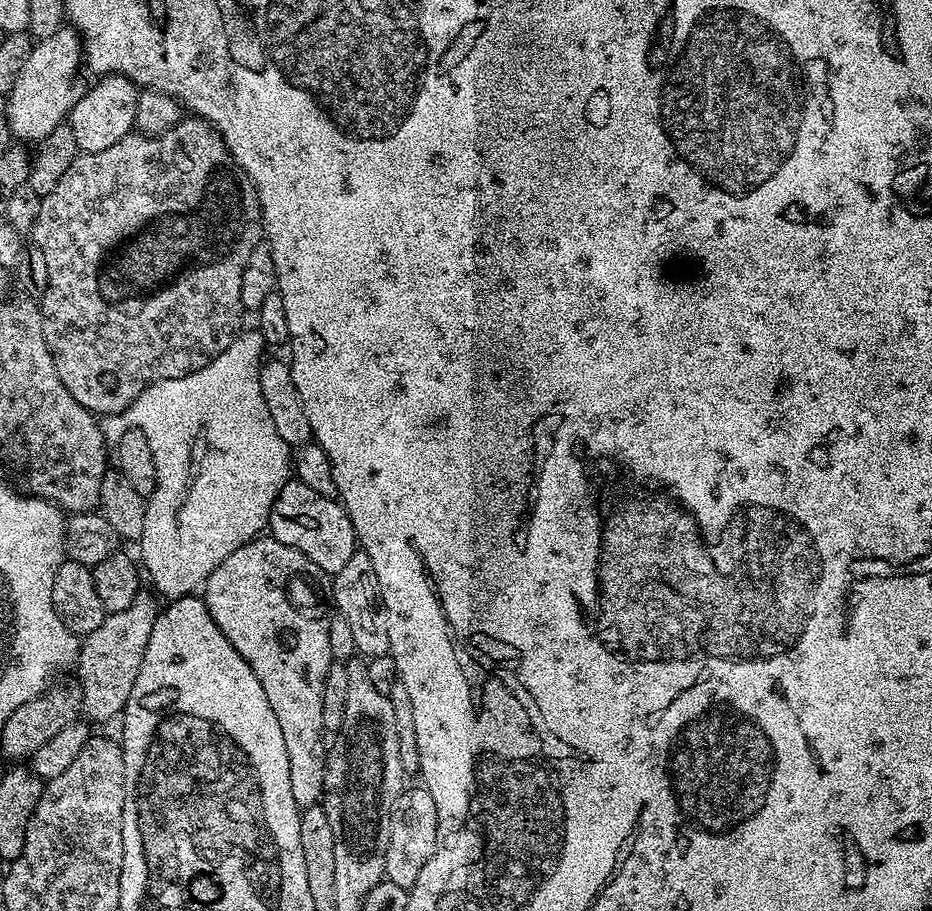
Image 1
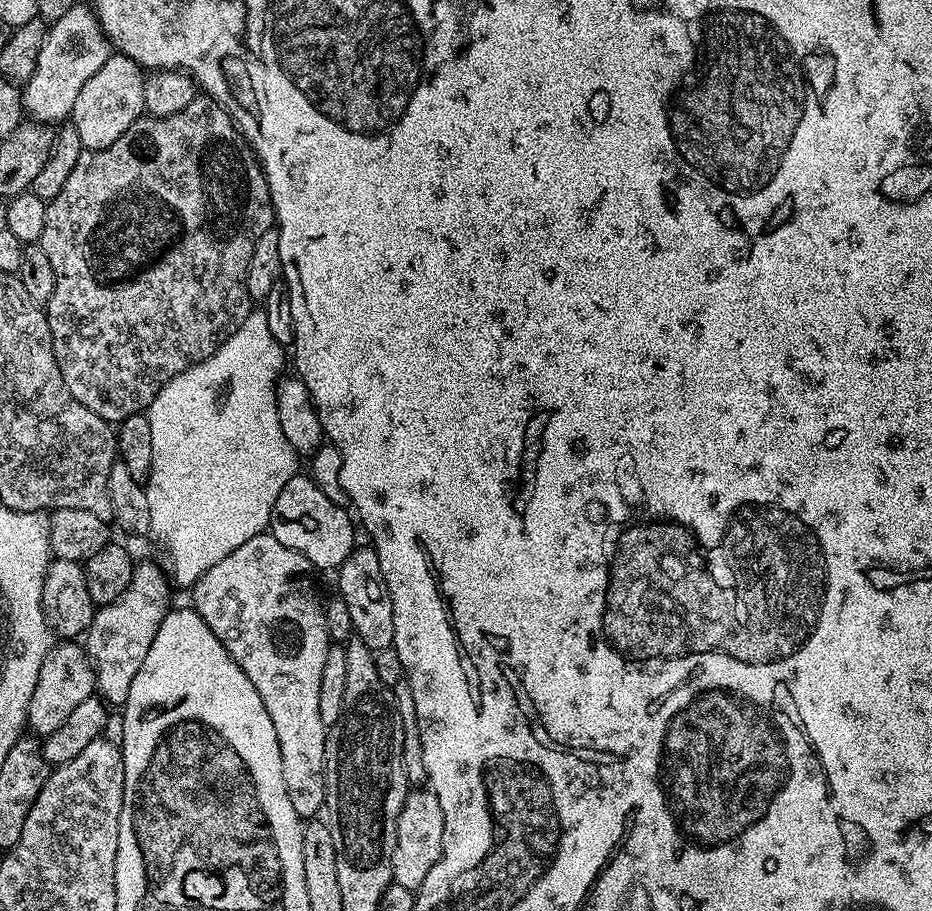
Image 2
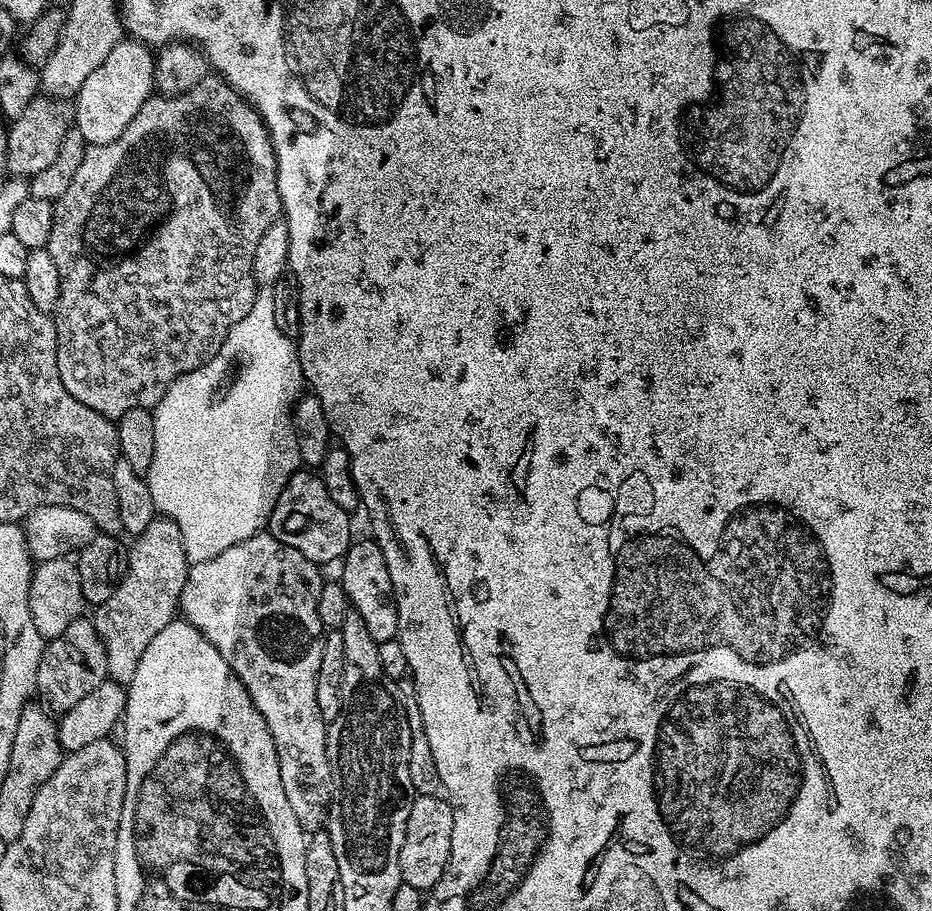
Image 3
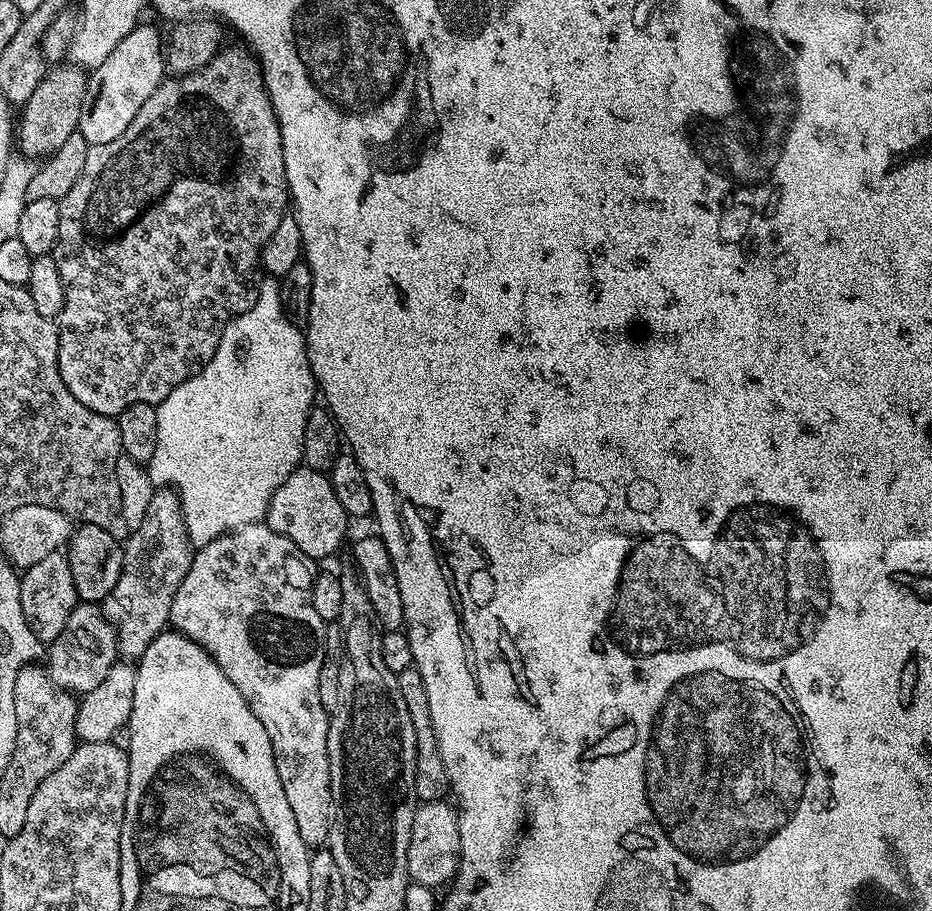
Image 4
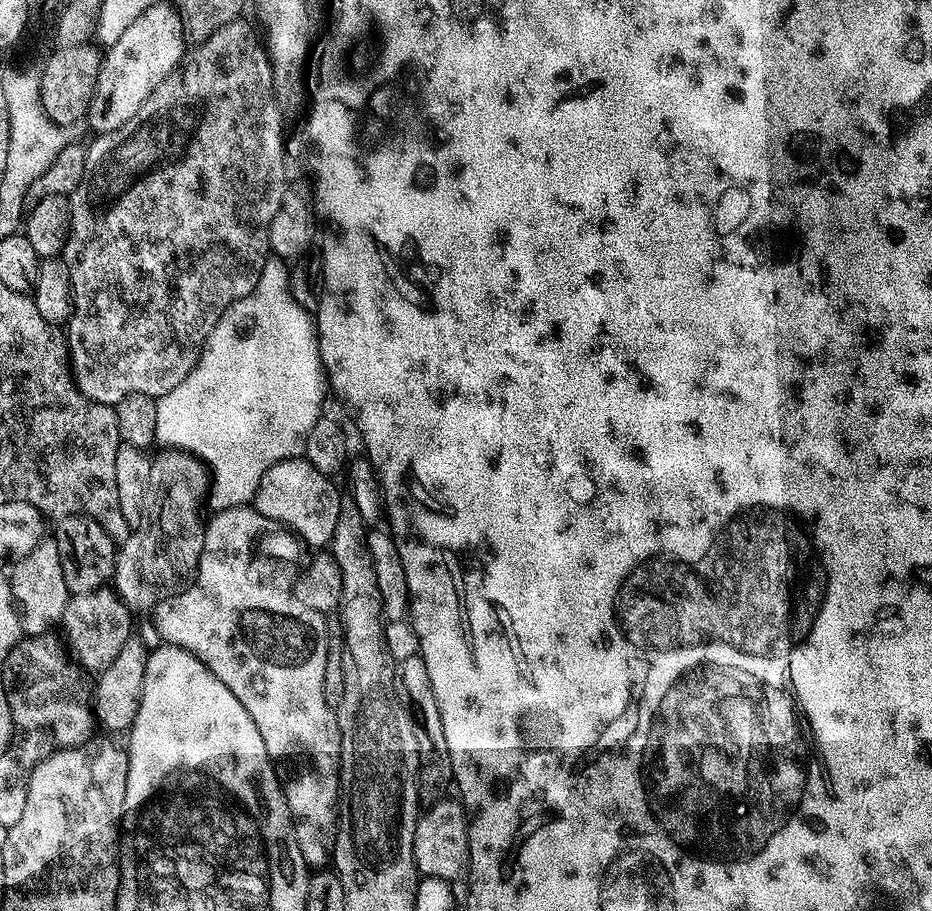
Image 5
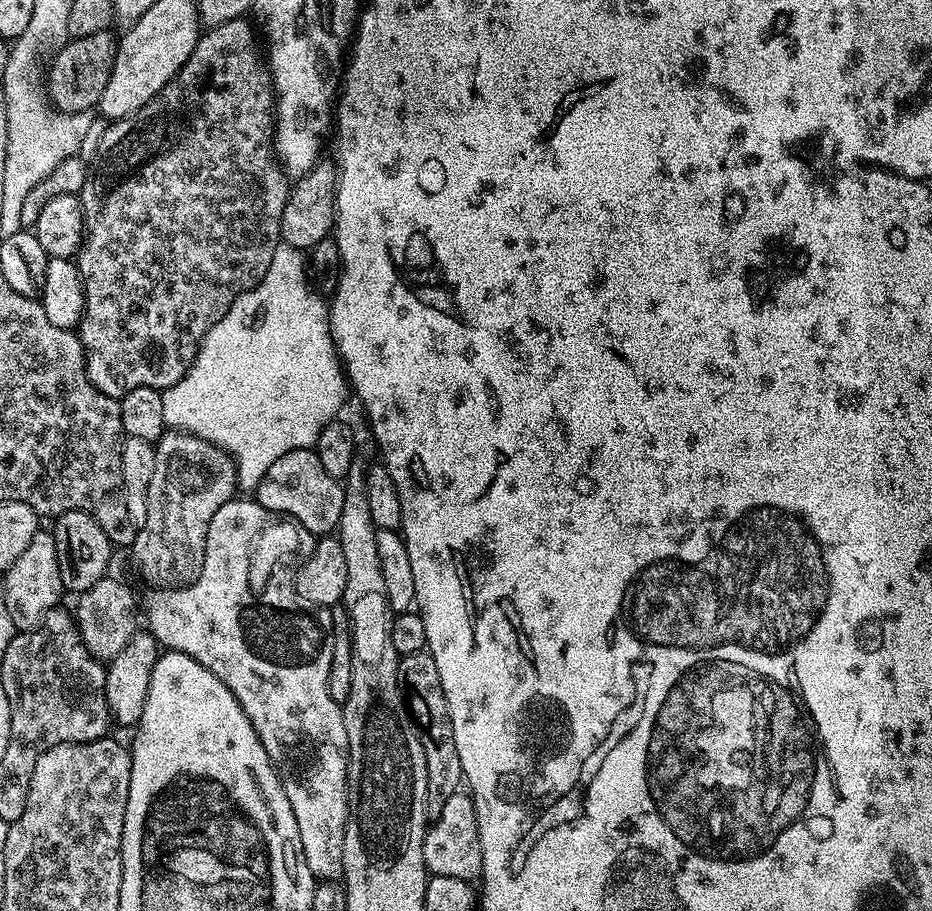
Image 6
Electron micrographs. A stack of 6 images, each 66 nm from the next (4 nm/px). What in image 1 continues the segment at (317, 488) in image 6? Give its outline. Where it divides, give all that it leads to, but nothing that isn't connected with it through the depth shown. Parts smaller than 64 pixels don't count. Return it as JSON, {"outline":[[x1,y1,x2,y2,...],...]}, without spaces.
{"outline":[[289,479,270,510,267,531,286,546,294,546,321,573,335,574,358,551,356,531,339,499,310,490,301,480]]}

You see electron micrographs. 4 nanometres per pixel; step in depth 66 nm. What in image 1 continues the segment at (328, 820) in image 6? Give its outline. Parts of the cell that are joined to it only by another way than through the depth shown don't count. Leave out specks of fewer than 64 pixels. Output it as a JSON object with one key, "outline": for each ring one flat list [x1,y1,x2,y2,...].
{"outline":[[264,534,234,550,202,585,202,599,210,610,210,618,214,618,218,630,226,634,230,646,246,658,258,682,262,682,262,690,266,690,266,702,270,702,270,710,274,710,274,718,278,718,282,739,286,742,290,790,302,810,321,803,324,794,326,744,320,739,325,738,326,731,322,722,322,692,327,670,334,663,330,654,329,617,324,616,320,592,312,585,312,575,317,572,316,565,294,550,294,546,286,546,271,534]]}

